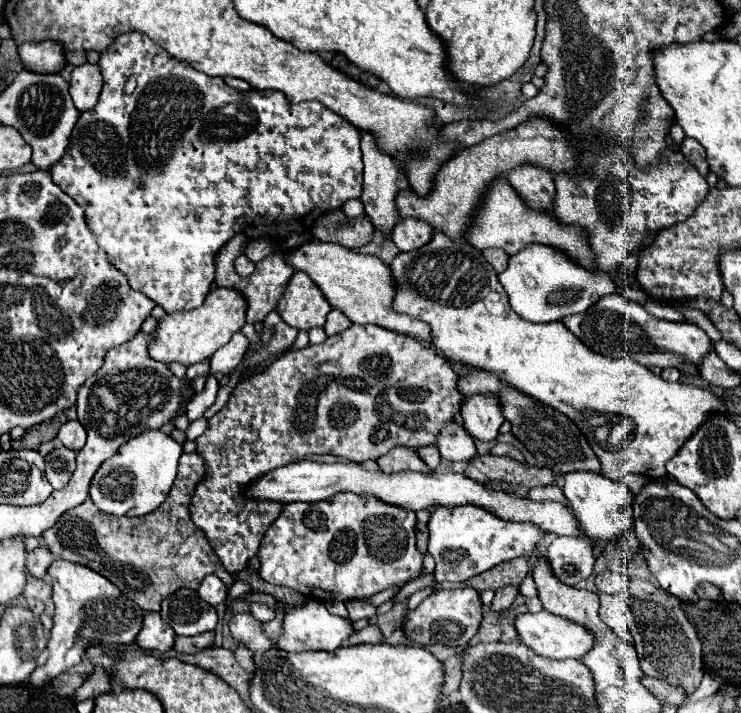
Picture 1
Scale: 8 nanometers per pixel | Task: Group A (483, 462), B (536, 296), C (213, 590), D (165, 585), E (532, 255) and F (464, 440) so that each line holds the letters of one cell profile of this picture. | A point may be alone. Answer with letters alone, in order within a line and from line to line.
A
B E
C
D
F

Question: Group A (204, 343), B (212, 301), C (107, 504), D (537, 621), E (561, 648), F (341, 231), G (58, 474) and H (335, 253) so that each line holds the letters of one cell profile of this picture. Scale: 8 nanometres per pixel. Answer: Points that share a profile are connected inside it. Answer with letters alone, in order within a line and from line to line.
A B
C
D E
F
G
H

